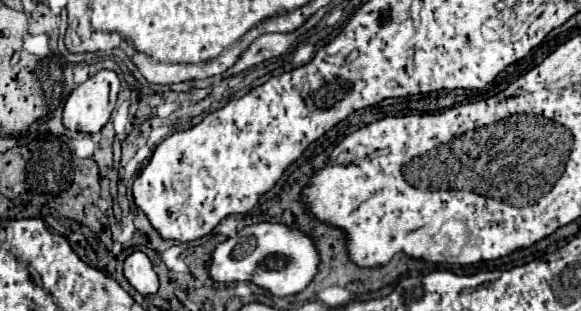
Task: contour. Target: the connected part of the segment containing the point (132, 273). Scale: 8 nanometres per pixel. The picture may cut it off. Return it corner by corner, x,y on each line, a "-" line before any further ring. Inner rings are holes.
135,251
125,259
125,277
141,295
155,295
159,291
159,277
153,271
149,257
141,251

